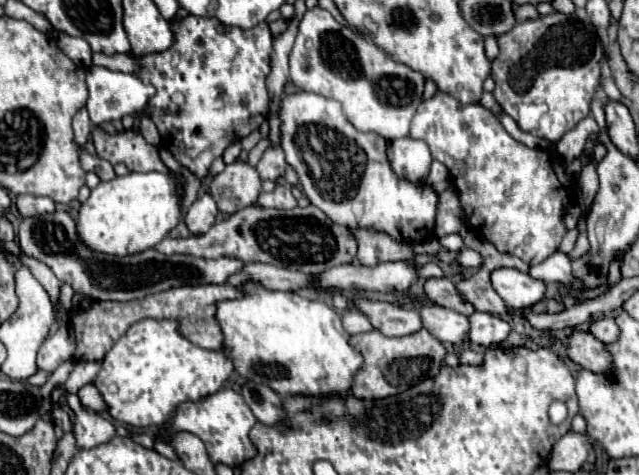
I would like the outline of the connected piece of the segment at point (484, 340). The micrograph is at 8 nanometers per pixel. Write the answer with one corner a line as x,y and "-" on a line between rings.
475,311
471,317
471,331
469,331
469,339
471,343
475,345
483,345
483,347
489,347
489,345
499,345
507,339
507,335
511,333
511,325
501,319
501,317
495,317
495,315
489,315
489,313
479,313

